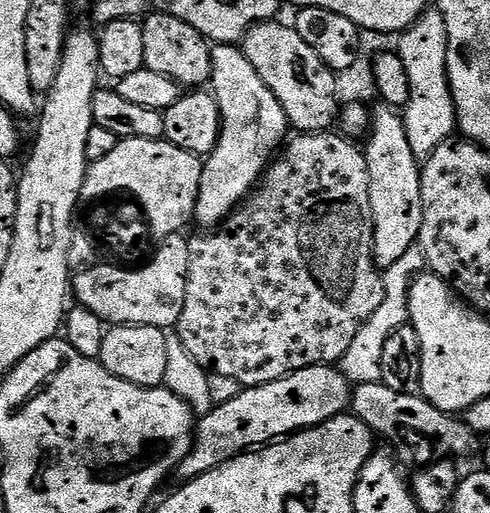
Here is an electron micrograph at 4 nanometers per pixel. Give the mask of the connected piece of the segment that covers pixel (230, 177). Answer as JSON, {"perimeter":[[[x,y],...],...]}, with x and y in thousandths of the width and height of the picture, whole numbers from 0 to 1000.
{"perimeter":[[[445,86],[433,94],[429,172],[449,211],[449,267],[441,290],[414,314],[416,337],[404,370],[396,429],[416,448],[455,437],[482,400],[506,388],[592,257],[576,199],[567,199],[551,168],[527,152],[527,136],[510,129],[484,88]]]}

